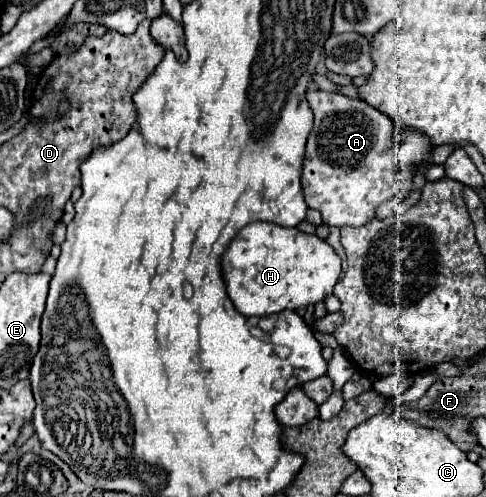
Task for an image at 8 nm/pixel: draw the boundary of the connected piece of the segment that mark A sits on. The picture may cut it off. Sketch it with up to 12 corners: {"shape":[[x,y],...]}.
{"shape":[[308,91],[300,181],[324,225],[404,201],[430,141],[362,99]]}

